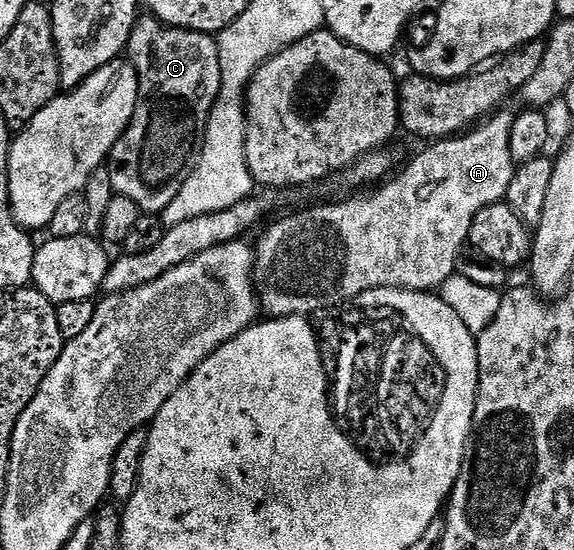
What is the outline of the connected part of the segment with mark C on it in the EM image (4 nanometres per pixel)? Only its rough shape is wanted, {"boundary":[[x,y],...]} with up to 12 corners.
{"boundary":[[152,16],[127,54],[138,103],[114,195],[160,215],[201,159],[219,96],[212,34]]}

